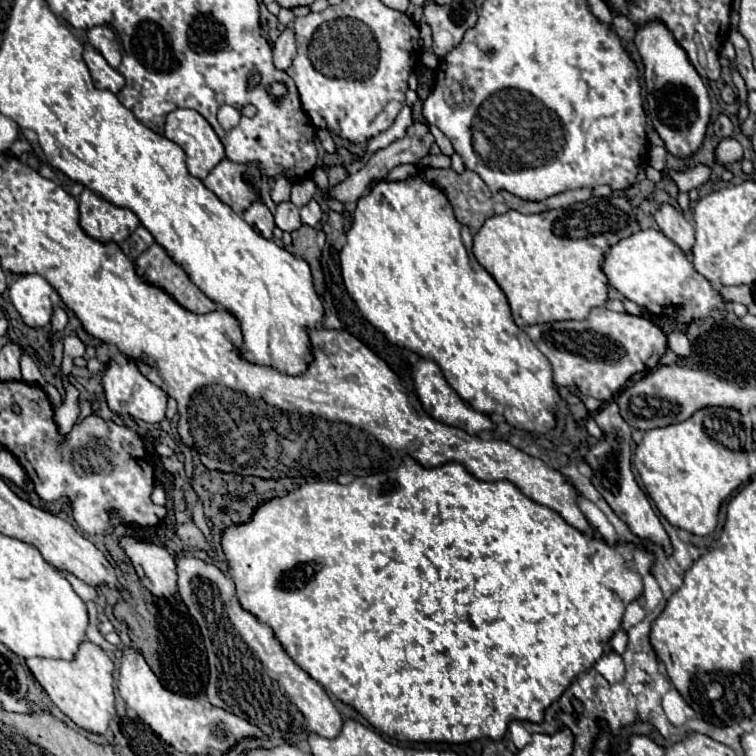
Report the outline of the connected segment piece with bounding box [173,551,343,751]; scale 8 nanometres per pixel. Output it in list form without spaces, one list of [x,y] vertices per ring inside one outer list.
[[[185,551],[173,553],[175,567],[177,567],[177,587],[183,603],[187,605],[189,613],[195,617],[203,643],[207,649],[209,659],[209,685],[207,685],[207,699],[215,707],[221,707],[237,717],[247,719],[249,723],[257,725],[267,737],[281,739],[285,743],[297,745],[303,751],[309,751],[307,747],[307,735],[317,733],[321,737],[335,737],[343,725],[343,717],[333,707],[331,699],[327,697],[325,689],[313,681],[283,649],[283,645],[277,641],[273,629],[267,623],[261,623],[253,613],[245,611],[235,597],[235,583],[229,575],[219,571],[213,563],[201,561],[197,557],[189,557]]]

